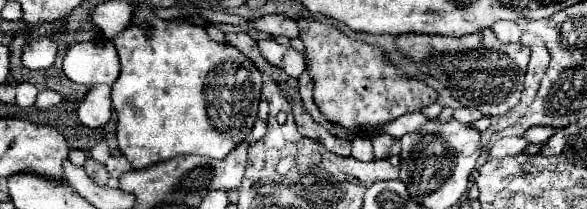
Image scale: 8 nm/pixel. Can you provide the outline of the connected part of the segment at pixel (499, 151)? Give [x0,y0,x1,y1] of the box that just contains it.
[488,137,528,159]

